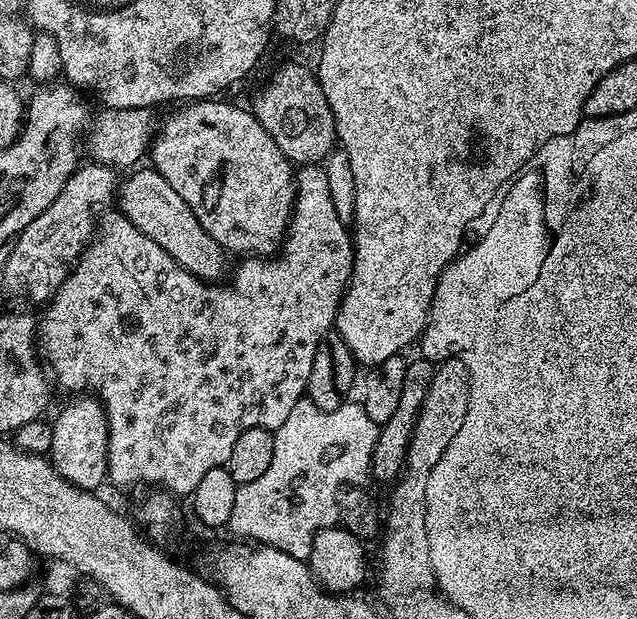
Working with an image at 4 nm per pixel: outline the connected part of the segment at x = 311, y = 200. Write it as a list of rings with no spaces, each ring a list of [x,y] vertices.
[[[321,164],[304,165],[296,173],[293,216],[289,220],[289,230],[285,233],[279,251],[268,258],[242,260],[245,261],[237,268],[237,284],[201,280],[183,266],[179,266],[175,258],[171,258],[171,254],[167,254],[167,250],[159,246],[159,242],[151,242],[151,238],[140,232],[126,216],[113,210],[110,216],[105,216],[102,220],[100,217],[99,227],[93,239],[89,241],[88,248],[82,252],[80,260],[74,263],[57,293],[44,305],[45,313],[39,316],[35,341],[40,359],[47,365],[56,387],[58,384],[69,392],[92,394],[99,401],[109,427],[107,480],[110,485],[113,483],[121,488],[129,488],[132,484],[153,484],[149,486],[156,486],[174,497],[192,497],[195,486],[199,486],[199,481],[203,479],[203,474],[228,465],[231,449],[235,447],[235,441],[239,439],[239,434],[243,434],[243,430],[276,430],[283,426],[283,422],[287,422],[287,414],[295,410],[295,402],[299,402],[306,395],[311,378],[311,362],[315,362],[315,346],[319,346],[319,342],[336,325],[341,299],[345,297],[349,279],[353,276],[353,238],[350,229],[343,222],[339,222],[335,202],[331,202],[331,189],[327,187],[327,174]]]

